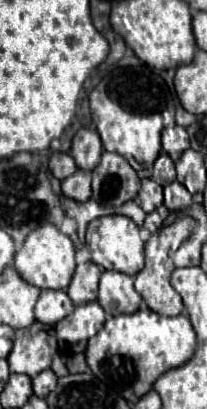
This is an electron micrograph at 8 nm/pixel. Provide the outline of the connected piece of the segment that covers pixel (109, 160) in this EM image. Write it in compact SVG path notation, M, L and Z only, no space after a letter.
M103 151L101 163L93 169L93 199L103 207L121 207L137 197L139 177L119 153Z

